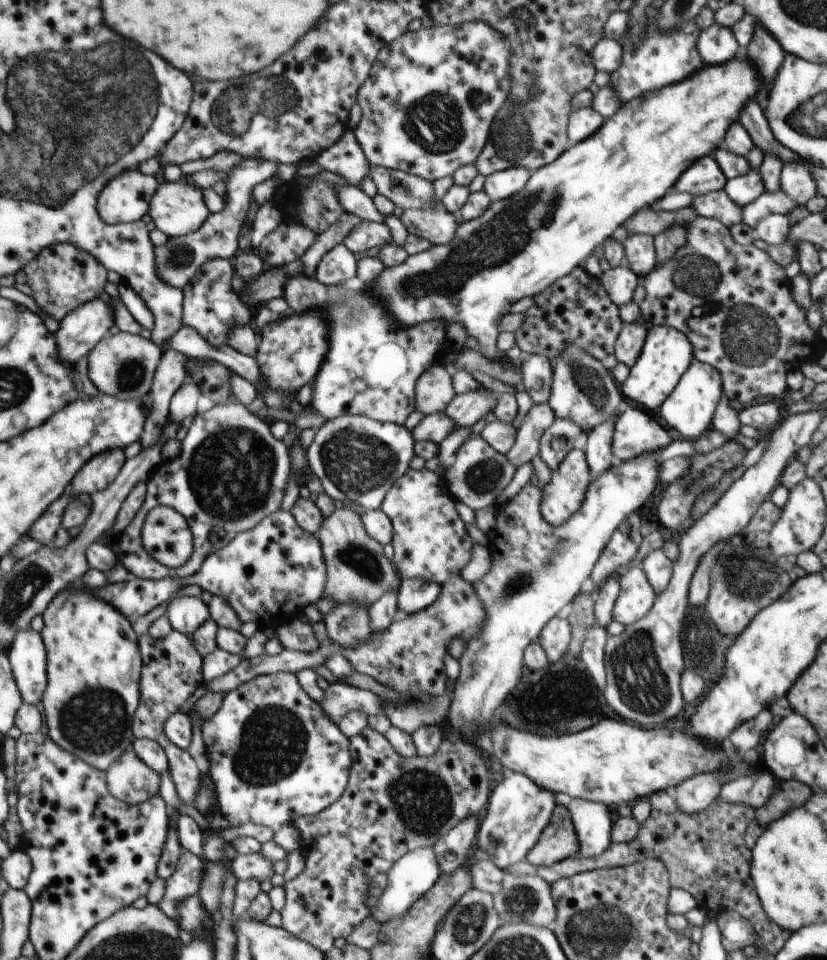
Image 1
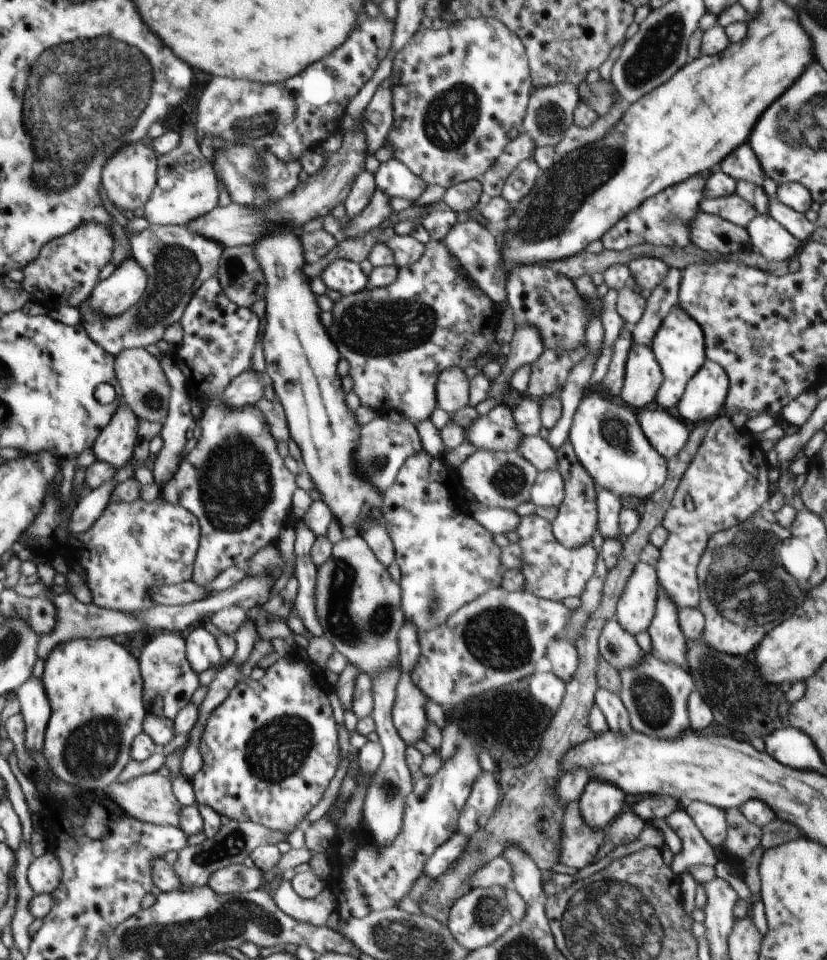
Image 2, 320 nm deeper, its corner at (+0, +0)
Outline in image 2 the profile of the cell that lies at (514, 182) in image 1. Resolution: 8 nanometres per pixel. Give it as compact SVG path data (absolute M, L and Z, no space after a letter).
M532 156L524 159L505 180L501 196L508 200L511 205L520 202L530 194L540 174L541 171Z

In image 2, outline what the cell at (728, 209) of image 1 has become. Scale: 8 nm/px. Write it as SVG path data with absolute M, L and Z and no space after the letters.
M757 214L749 222L748 231L751 248L766 260L790 261L802 247L802 243L769 214Z

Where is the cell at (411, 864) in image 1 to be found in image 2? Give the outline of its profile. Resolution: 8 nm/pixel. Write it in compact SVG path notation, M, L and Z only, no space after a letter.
M456 832L426 861L423 874L433 879L442 876L463 856L468 843L469 836Z

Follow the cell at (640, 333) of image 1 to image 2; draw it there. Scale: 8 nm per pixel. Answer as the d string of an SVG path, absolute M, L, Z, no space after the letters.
M633 342L625 362L620 401L630 408L654 406L663 380L663 372L652 349Z

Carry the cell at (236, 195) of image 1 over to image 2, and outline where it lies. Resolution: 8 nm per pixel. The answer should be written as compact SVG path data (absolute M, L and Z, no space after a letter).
M149 223L148 228L133 234L129 240L132 256L142 265L142 268L145 268L147 274L147 289L143 292L140 300L117 317L100 316L98 312L94 312L88 306L88 300L84 300L79 308L82 326L86 329L90 338L115 357L123 350L146 348L146 346L156 345L158 341L164 339L165 330L171 324L179 322L197 288L200 288L200 285L209 278L216 276L219 260L223 253L223 247L217 242L190 232L184 225L155 225Z

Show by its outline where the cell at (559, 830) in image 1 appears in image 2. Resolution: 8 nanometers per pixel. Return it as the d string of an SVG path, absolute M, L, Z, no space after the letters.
M579 801L569 802L564 812L559 862L582 870L595 862L605 841L605 830L592 828L583 819Z

